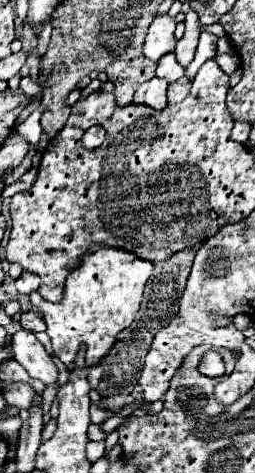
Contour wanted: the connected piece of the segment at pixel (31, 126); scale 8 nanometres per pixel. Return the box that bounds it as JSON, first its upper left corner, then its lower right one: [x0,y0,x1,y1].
[19,107,43,152]

